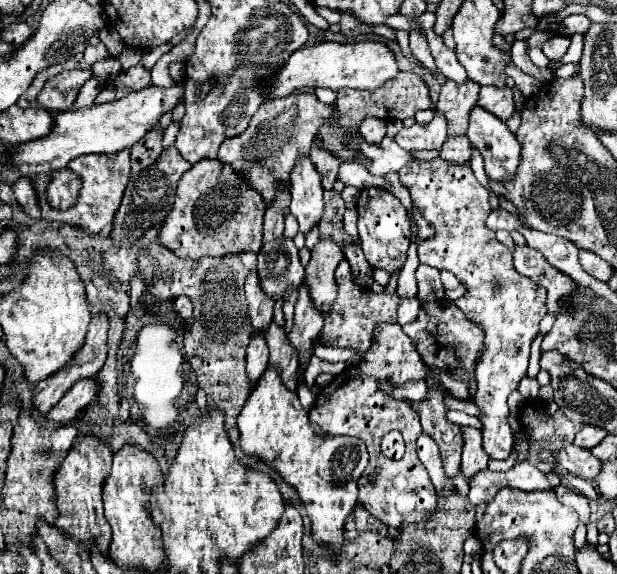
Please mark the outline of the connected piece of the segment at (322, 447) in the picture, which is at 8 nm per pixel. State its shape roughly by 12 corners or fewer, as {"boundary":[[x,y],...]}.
{"boundary":[[272,370],[244,404],[244,454],[296,488],[336,558],[368,464],[320,436]]}

